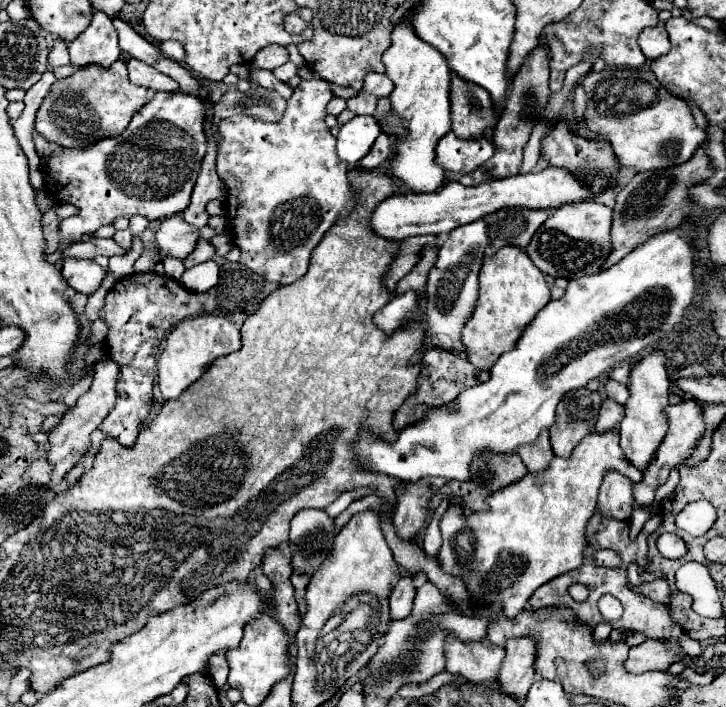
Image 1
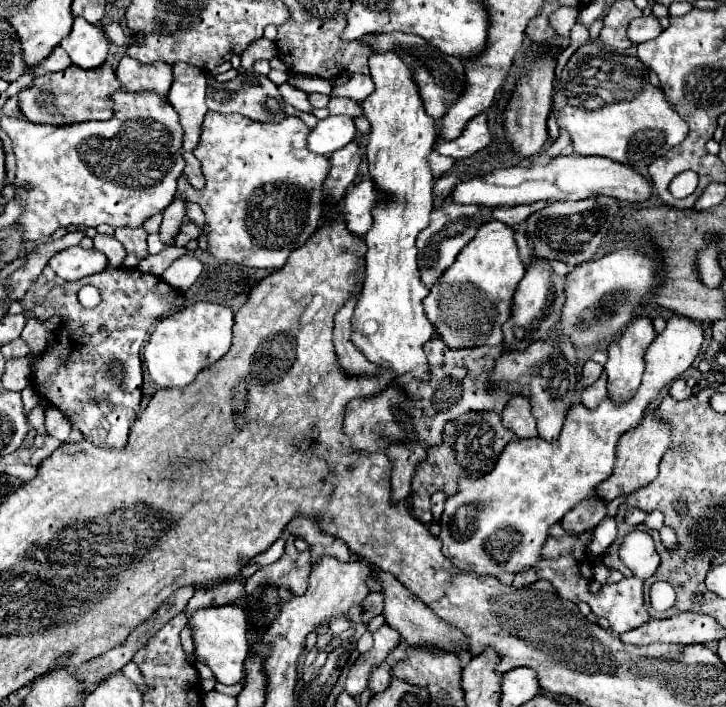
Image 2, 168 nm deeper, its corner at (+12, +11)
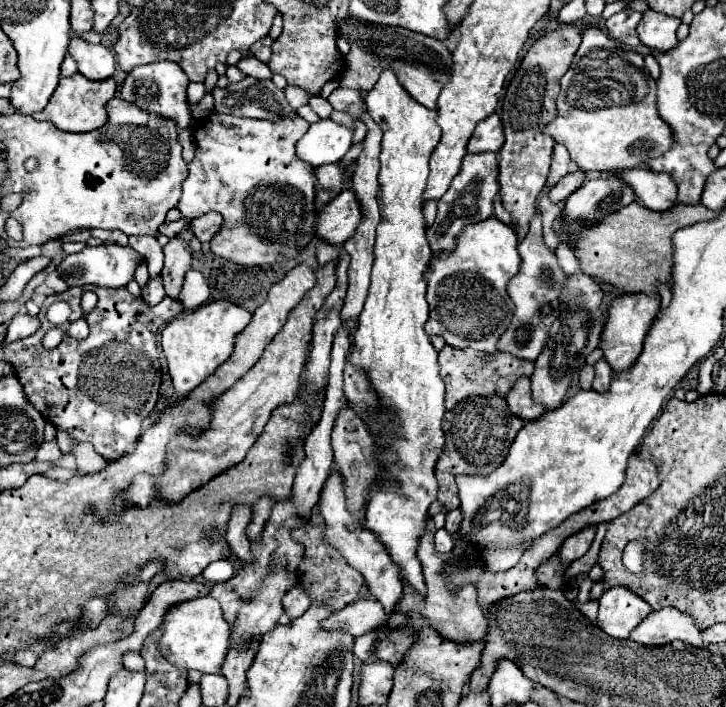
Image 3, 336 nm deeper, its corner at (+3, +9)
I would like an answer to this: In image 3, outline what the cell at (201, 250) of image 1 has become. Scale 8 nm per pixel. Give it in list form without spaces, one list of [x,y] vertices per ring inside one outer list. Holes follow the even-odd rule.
[[[161,277],[149,279],[149,285],[143,289],[143,299],[145,299],[145,303],[149,303],[149,307],[153,307],[153,305],[157,305],[163,297],[165,297],[165,291],[163,291],[163,281],[161,281]]]

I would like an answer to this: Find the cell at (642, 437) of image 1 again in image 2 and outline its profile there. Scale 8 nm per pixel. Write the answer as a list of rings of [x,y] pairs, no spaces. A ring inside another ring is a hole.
[[[638,317],[636,321],[632,321],[632,325],[618,337],[618,341],[614,341],[608,347],[608,363],[606,363],[606,375],[608,375],[608,395],[612,399],[614,405],[624,405],[626,401],[630,401],[636,395],[636,389],[642,383],[642,375],[646,371],[646,349],[650,347],[650,343],[654,341],[656,333],[652,327],[652,321],[648,317]]]

